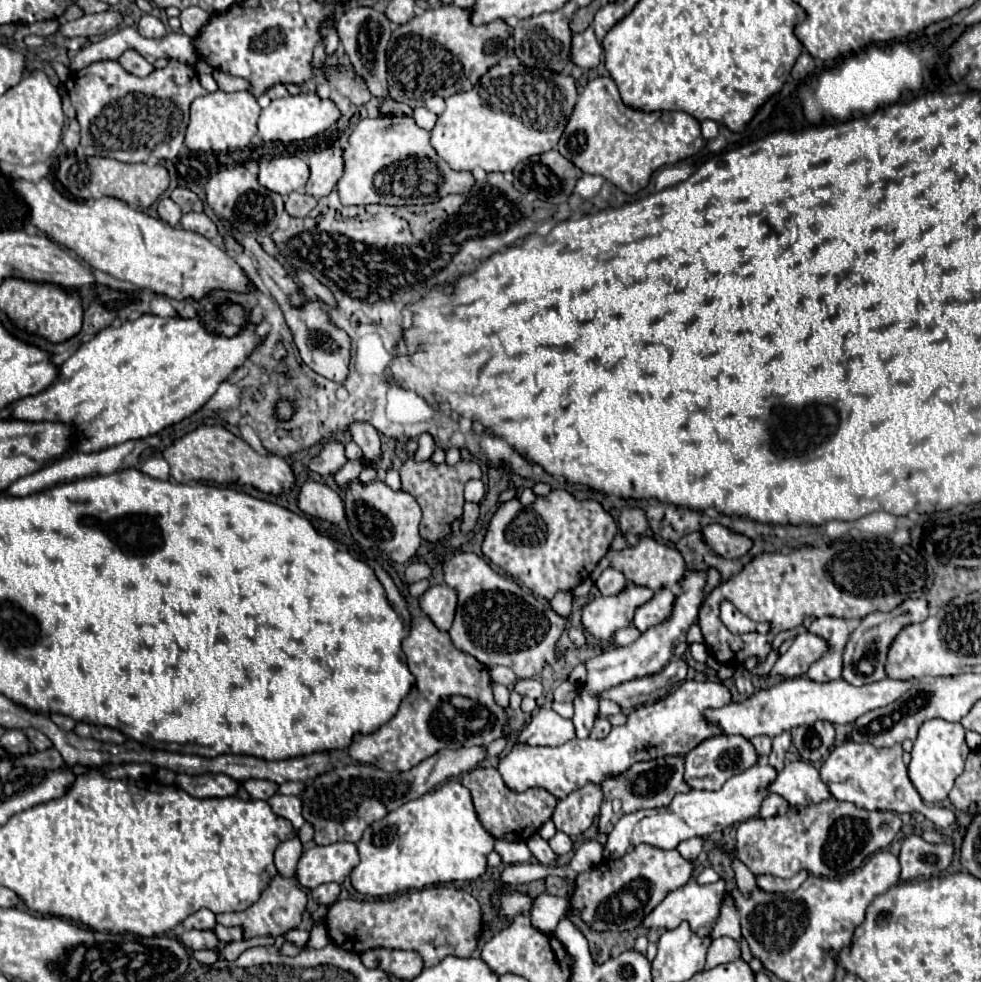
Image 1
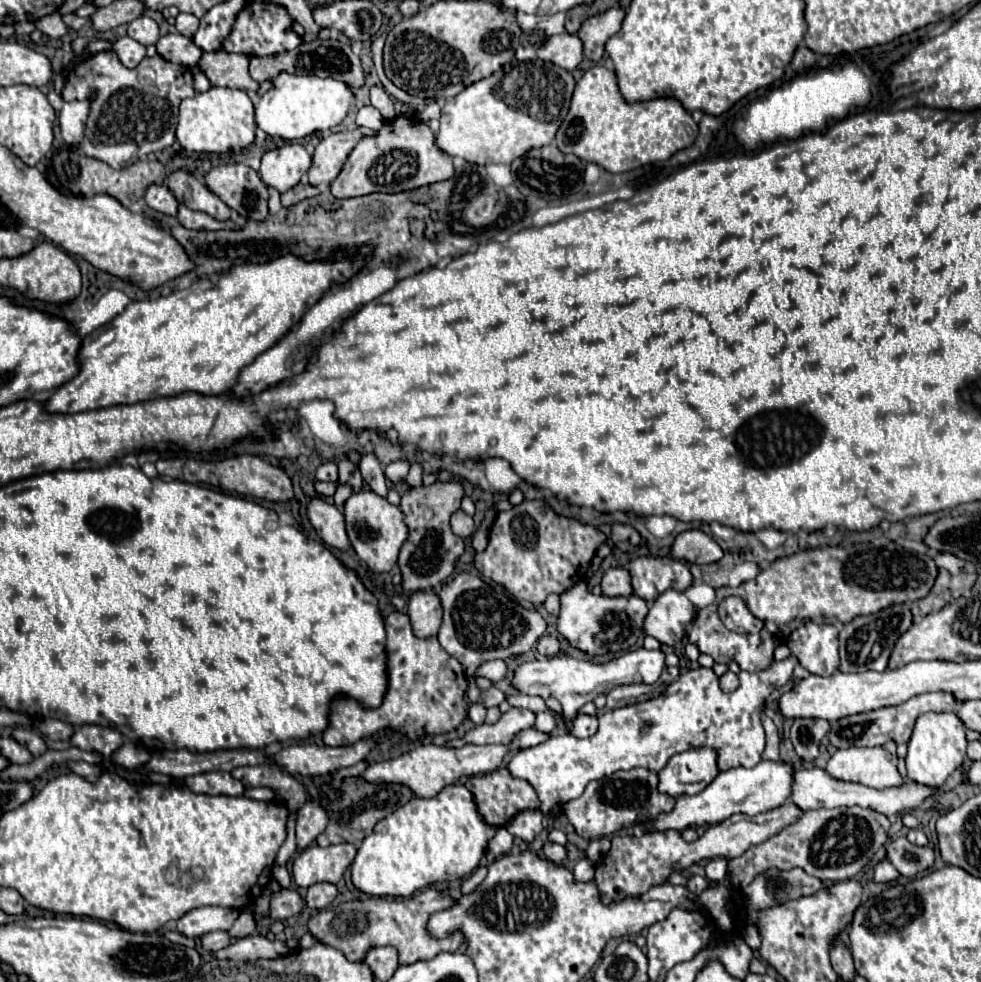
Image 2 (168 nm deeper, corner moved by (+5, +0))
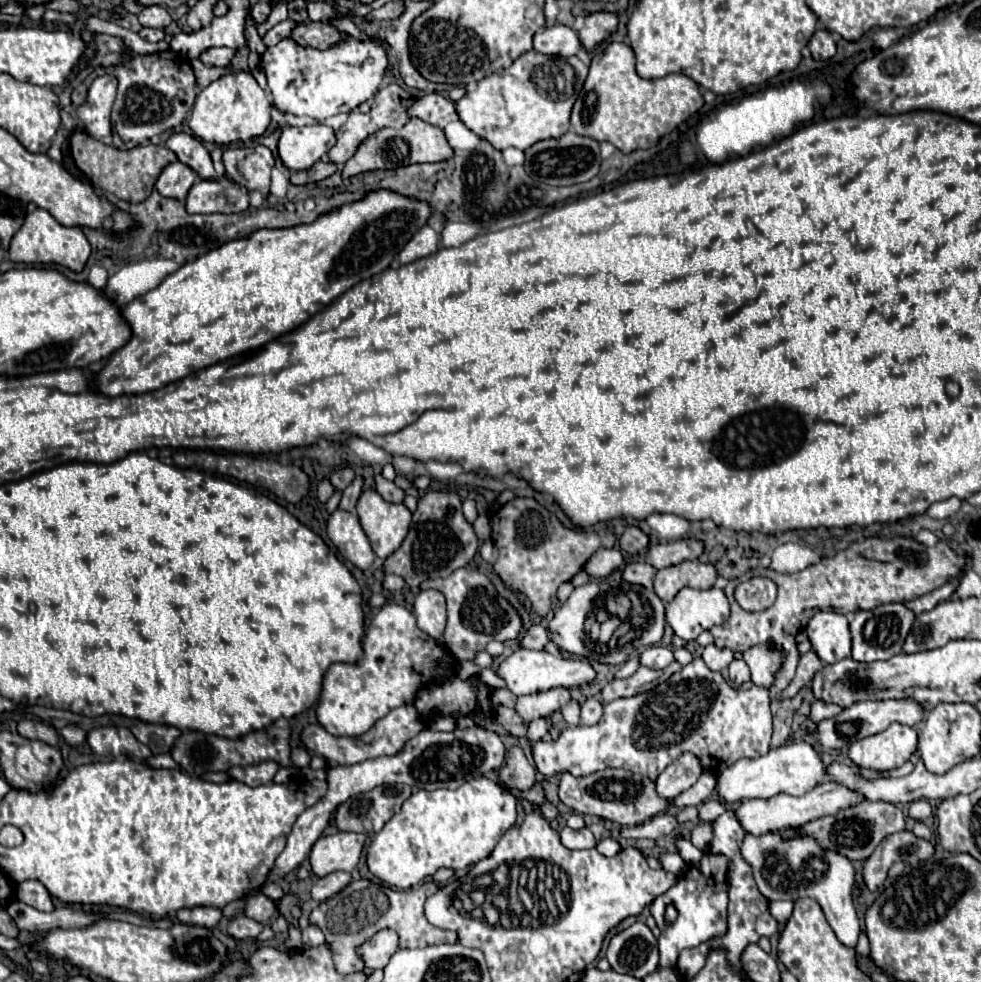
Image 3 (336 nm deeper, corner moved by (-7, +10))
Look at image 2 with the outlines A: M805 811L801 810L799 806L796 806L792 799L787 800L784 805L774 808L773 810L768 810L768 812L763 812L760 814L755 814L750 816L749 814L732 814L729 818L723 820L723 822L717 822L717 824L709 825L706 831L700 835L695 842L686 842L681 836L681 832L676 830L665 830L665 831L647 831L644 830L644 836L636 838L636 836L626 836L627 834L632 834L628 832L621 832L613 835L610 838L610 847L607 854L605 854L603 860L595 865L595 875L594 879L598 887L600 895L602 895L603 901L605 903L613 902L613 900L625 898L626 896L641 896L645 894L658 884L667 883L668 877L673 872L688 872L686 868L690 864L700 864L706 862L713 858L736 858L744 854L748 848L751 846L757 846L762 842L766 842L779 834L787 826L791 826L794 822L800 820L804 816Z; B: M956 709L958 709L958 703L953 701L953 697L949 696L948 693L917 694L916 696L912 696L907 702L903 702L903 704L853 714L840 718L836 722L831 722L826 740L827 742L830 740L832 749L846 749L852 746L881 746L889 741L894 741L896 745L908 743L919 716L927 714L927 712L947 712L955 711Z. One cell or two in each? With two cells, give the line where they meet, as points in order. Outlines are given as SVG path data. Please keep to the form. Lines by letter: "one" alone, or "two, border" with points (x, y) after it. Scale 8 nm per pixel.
A: one
B: one

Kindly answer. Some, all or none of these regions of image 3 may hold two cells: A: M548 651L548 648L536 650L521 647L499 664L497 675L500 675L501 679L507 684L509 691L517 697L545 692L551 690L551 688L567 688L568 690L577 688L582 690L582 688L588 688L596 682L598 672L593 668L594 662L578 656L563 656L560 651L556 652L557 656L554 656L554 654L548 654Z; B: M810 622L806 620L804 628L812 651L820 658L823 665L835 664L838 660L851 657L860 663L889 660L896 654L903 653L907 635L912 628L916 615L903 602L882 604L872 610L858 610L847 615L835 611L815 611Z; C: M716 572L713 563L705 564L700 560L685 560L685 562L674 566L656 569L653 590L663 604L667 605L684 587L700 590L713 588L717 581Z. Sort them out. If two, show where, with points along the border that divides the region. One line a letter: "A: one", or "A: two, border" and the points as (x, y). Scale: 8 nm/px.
A: one
B: two, border (850, 618), (848, 629), (850, 633), (851, 656)
C: one

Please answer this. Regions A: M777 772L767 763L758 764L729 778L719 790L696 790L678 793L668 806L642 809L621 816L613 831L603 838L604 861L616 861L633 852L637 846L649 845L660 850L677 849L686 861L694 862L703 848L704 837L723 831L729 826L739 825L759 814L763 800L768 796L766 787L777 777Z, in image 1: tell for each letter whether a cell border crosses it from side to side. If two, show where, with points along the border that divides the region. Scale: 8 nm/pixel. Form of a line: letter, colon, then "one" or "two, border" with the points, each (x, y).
A: two, border (703, 837), (696, 836), (685, 839), (676, 848)

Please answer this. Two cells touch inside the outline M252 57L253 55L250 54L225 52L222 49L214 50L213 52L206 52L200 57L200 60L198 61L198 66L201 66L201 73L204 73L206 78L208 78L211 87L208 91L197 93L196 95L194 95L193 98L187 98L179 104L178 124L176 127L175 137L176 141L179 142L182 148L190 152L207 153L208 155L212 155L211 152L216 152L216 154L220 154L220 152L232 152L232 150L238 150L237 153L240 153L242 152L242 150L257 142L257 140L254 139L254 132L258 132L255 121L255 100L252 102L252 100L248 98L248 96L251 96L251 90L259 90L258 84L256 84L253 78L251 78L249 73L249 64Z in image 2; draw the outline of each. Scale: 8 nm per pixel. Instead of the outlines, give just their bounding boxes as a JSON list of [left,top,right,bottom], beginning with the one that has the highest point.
[[198,49,259,90],[175,86,257,153]]

